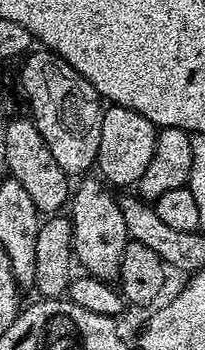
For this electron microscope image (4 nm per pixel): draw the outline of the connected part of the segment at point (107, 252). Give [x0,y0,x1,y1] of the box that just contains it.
[70,177,130,281]

